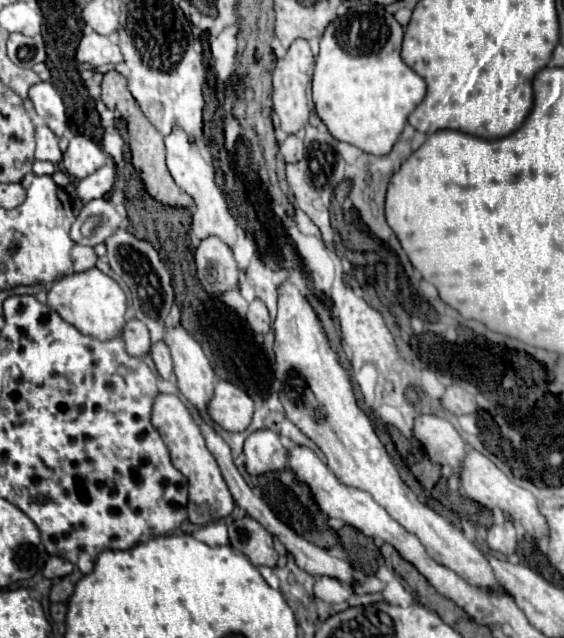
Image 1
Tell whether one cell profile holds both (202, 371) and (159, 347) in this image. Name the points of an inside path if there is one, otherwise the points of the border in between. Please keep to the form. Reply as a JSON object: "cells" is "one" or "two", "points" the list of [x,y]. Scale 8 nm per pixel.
{"cells":"two","points":[[162,341],[164,341],[164,344],[166,344],[166,346],[169,348],[172,357],[173,371],[177,378],[177,385],[175,387]]}

